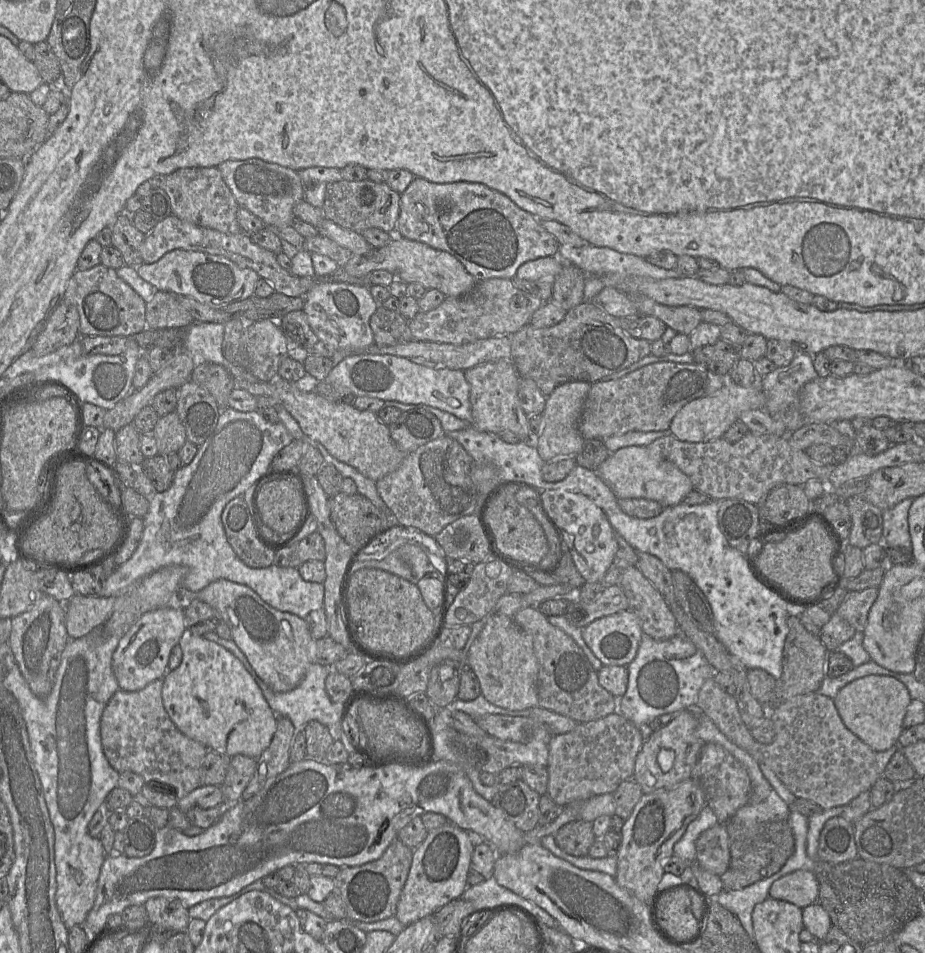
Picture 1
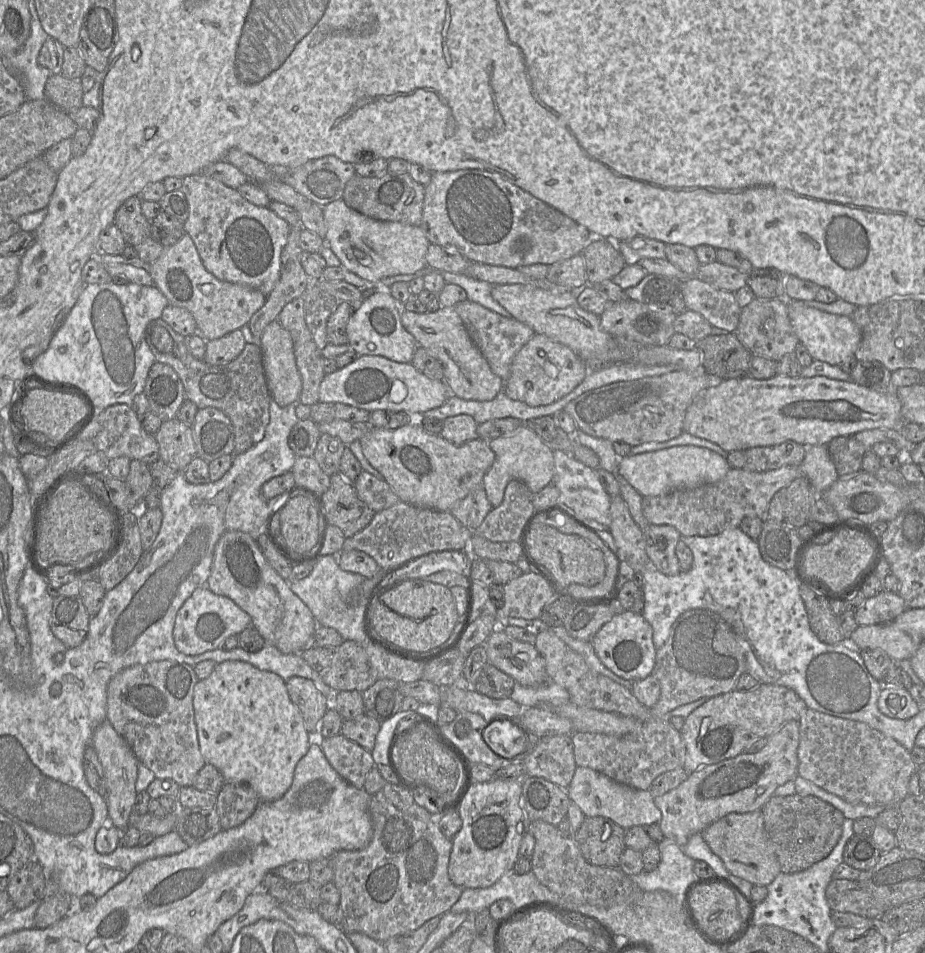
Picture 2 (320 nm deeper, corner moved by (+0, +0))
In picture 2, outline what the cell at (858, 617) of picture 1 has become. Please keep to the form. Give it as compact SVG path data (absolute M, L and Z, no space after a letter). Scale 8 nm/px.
M883 590L866 599L855 611L855 619L862 626L884 624L894 620L905 610L906 602L898 593Z

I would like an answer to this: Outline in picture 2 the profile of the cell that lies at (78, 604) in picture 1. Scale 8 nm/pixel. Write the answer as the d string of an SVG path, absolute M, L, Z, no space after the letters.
M227 531L220 537L214 548L206 586L214 594L235 602L250 616L252 627L265 643L275 646L281 653L301 653L314 646L313 636L318 625L313 614L291 591L288 581L270 566L253 536L240 531Z

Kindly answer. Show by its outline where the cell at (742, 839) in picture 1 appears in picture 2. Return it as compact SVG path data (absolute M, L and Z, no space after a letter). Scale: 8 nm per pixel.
M772 796L761 808L765 830L772 841L782 873L808 869L826 858L839 842L846 820L831 804L814 796Z

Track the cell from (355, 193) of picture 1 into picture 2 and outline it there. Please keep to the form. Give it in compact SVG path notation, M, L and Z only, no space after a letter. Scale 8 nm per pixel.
M387 172L380 177L355 174L346 184L342 199L351 209L380 221L395 221L420 226L425 198L425 186L416 182L408 172Z

